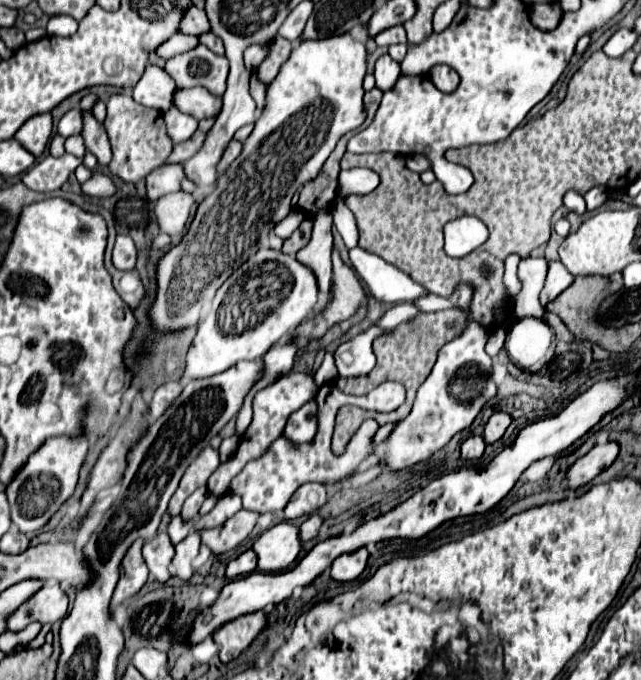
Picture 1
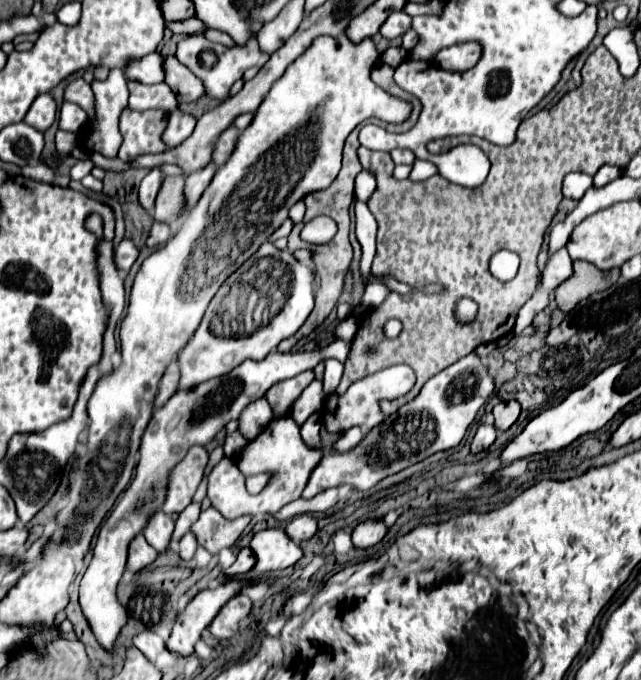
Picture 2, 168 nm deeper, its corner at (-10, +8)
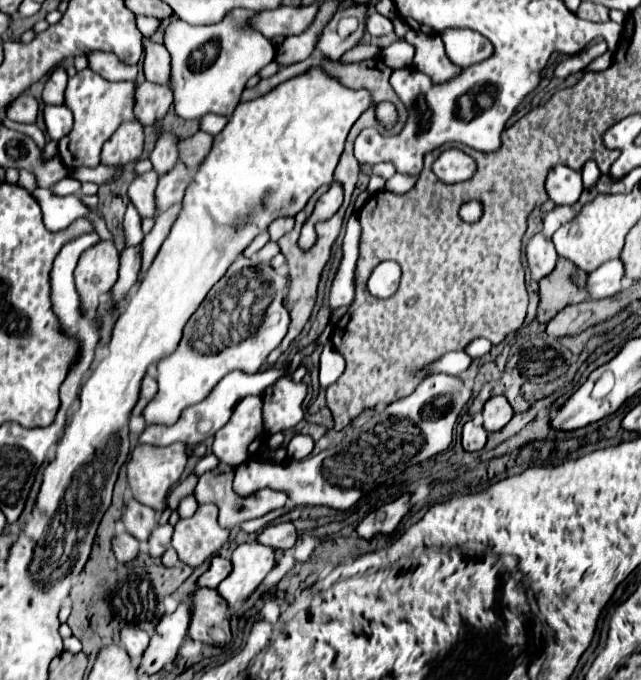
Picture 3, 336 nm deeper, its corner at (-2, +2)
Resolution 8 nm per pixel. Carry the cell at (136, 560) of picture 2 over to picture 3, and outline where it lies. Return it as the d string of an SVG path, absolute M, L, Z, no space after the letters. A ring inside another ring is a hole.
M120 533L120 535L112 537L112 551L114 551L116 561L128 563L138 555L140 543L130 533Z

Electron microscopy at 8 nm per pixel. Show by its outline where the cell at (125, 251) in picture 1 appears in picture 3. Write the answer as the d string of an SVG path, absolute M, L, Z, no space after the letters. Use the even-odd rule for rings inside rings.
M98 241L80 255L74 279L82 311L96 309L100 297L104 293L110 293L112 285L118 279L118 265L120 253L112 241Z

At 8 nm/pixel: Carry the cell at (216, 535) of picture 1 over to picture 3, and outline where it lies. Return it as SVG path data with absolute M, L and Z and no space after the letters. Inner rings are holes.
M204 503L192 517L180 519L172 533L172 547L180 561L190 567L198 567L206 559L214 557L226 541L228 529L222 529L216 523L214 503Z

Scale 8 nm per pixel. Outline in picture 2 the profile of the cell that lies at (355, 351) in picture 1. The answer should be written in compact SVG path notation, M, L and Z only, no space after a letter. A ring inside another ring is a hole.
M336 339L326 347L320 347L316 351L298 351L298 353L278 353L272 351L264 361L244 361L236 369L232 369L228 375L208 379L196 387L184 389L174 393L174 397L160 409L154 411L146 433L142 437L140 445L140 461L136 465L136 473L130 481L130 485L120 495L120 501L110 511L108 519L100 527L96 545L94 545L94 557L88 565L88 571L84 573L80 581L80 607L82 613L96 637L96 641L102 645L106 653L114 651L114 643L122 631L122 627L128 623L128 613L118 601L118 581L126 567L126 553L130 541L142 533L150 521L150 515L162 509L168 493L168 481L172 469L184 459L190 447L194 445L206 445L210 443L218 431L222 431L228 421L238 419L240 413L260 399L268 387L272 387L278 381L290 379L306 369L314 369L324 359L338 359L340 363L346 363L350 355L352 341Z

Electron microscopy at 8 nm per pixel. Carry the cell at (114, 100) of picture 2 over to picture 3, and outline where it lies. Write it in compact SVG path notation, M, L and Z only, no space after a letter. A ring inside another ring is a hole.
M82 69L68 79L64 105L74 113L74 129L58 141L60 159L68 169L76 167L96 167L100 165L102 145L112 137L112 133L126 121L136 121L134 115L134 91L132 81L104 81L92 69Z

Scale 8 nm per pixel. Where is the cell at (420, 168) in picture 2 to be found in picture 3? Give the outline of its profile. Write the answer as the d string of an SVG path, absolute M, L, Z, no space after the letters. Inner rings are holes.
M394 175L390 181L386 181L386 189L388 191L396 191L396 193L406 193L414 183L416 183L416 177Z

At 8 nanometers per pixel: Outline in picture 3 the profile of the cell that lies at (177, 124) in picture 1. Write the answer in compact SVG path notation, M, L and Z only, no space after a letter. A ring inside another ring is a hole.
M162 133L156 141L156 147L150 155L152 167L158 175L166 175L174 165L178 163L178 149L176 149L176 137L172 133Z

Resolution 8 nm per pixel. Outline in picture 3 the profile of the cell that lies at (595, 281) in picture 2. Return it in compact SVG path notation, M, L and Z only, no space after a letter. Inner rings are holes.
M560 257L554 271L538 281L540 303L538 303L536 319L540 323L548 323L566 305L584 301L586 299L584 281L586 281L586 273L568 259Z

